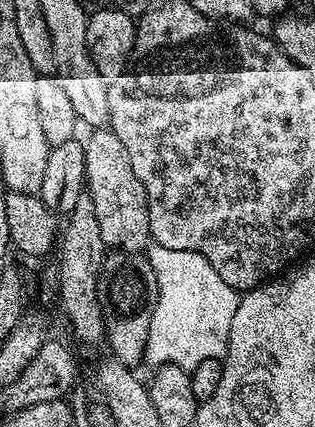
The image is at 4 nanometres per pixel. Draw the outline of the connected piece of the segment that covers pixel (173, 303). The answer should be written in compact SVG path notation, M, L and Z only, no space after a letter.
M152 244L146 257L156 277L156 303L152 305L144 362L155 368L174 364L191 372L202 360L223 359L228 353L230 324L241 295L198 252L171 250Z

